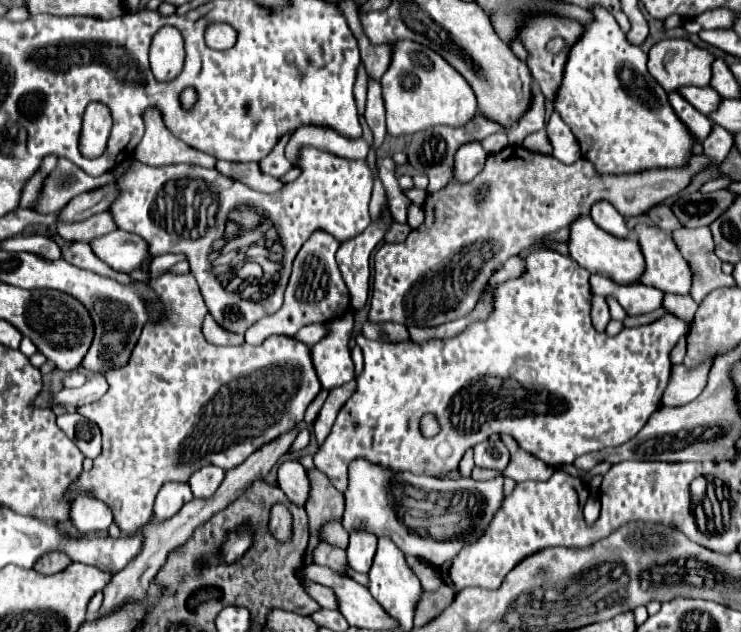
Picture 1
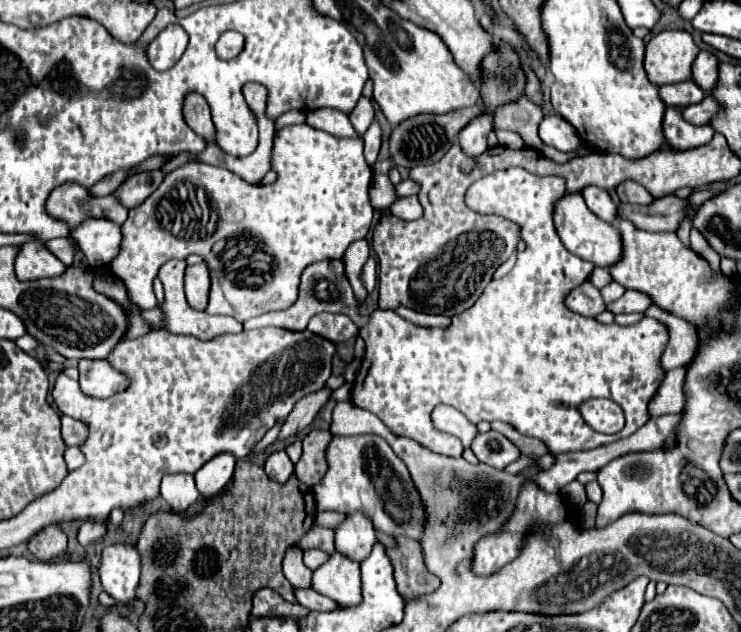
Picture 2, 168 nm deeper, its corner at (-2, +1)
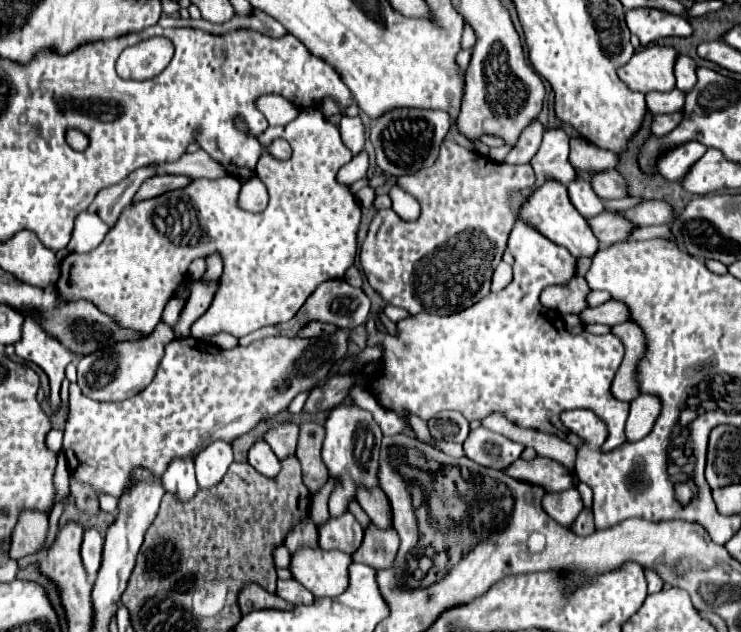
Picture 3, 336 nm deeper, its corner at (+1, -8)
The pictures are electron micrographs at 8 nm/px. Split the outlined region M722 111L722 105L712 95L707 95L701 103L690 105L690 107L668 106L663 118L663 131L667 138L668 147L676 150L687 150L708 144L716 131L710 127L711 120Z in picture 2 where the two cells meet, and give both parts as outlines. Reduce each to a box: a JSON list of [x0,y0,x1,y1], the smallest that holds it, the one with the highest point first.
[[682,95,722,126],[663,106,716,150]]

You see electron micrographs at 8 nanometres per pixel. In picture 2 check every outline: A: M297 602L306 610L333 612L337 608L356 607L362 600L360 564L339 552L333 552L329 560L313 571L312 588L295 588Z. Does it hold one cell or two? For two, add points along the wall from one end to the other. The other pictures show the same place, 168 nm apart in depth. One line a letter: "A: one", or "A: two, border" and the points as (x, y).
A: two, border (312, 587), (314, 590), (328, 596), (338, 607)

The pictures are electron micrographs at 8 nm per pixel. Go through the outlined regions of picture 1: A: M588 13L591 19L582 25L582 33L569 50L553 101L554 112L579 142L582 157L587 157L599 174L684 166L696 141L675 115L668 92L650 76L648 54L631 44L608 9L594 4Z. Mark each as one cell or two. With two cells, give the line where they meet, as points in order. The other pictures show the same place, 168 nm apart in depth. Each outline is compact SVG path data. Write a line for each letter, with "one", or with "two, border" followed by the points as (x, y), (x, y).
A: one

